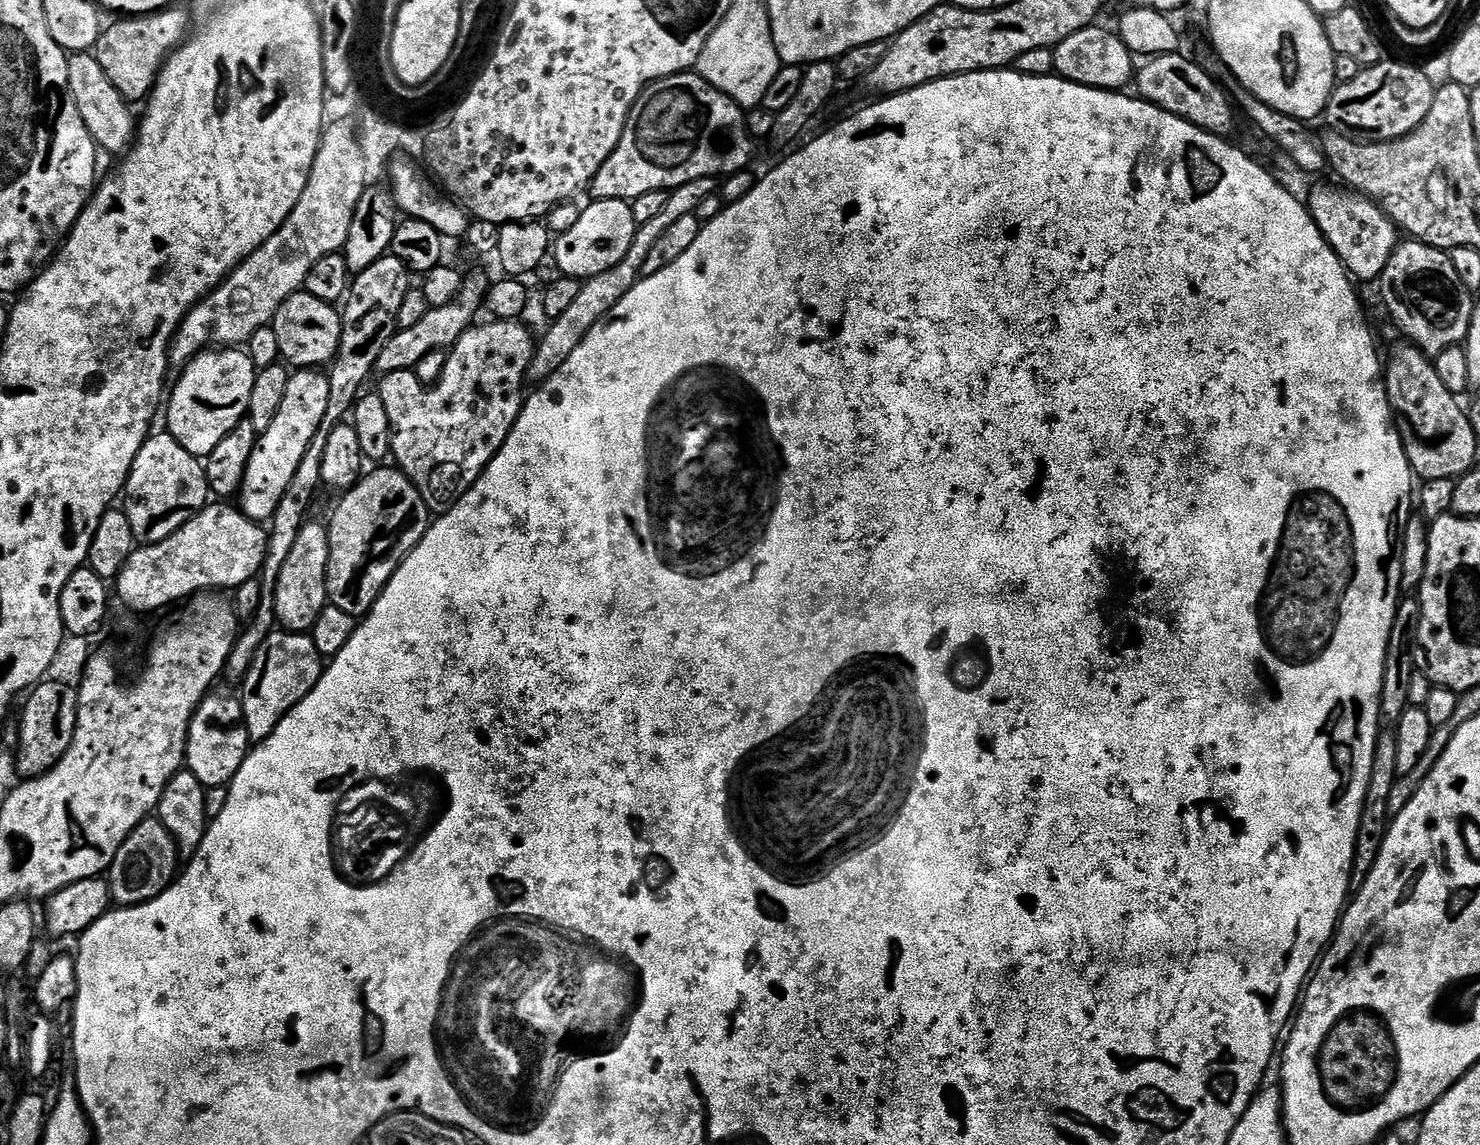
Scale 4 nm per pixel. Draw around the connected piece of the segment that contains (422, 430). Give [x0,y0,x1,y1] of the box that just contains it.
[378,319,537,514]

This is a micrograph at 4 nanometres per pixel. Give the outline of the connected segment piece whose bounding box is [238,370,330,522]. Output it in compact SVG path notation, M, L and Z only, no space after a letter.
M296 370L289 375L286 398L282 398L282 410L278 418L270 422L270 430L259 433L244 480L240 483L238 507L249 519L271 521L292 479L298 473L311 439L320 428L329 397L330 382L327 375L316 370Z

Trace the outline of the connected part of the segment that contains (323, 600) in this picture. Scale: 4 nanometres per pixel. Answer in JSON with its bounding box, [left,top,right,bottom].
[276,523,328,633]

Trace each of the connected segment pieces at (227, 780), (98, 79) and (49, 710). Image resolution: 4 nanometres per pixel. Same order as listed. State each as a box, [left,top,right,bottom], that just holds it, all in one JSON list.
[[186,694,250,789],[68,52,138,154],[14,678,77,777]]

